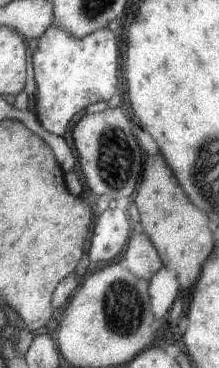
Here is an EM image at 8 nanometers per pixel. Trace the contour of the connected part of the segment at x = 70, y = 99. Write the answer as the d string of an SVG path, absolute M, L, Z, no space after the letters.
M50 24L46 28L46 31L38 38L37 46L29 54L37 87L36 96L34 96L34 115L42 129L55 136L62 136L74 113L84 109L90 103L107 102L112 97L116 91L116 85L122 83L121 73L118 70L118 41L116 38L114 31L106 26L95 29L81 38L71 36L64 28L55 28L54 24Z

